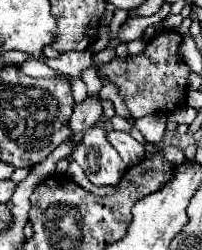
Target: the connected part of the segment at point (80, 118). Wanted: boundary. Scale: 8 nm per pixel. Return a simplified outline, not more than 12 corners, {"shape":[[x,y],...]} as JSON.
{"shape":[[97,97],[75,105],[71,133],[83,133],[99,123]]}

